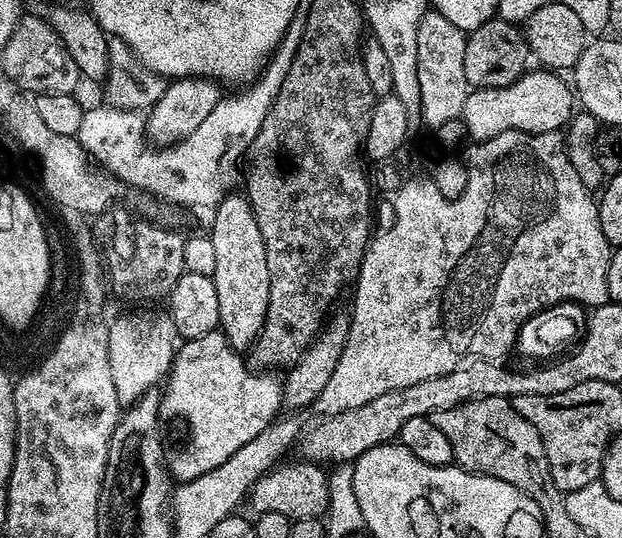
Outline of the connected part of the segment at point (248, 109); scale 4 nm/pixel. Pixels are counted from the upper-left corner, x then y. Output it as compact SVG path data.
M294 23L286 31L286 35L278 43L278 47L273 51L268 62L264 64L264 69L250 87L243 91L238 91L234 97L228 95L221 96L218 107L210 111L195 131L190 131L186 139L182 139L177 145L167 147L157 147L150 140L146 132L146 121L137 110L134 109L114 109L107 103L101 103L97 109L85 108L82 127L78 134L81 147L88 152L92 160L102 169L107 169L113 173L119 181L123 181L125 186L141 189L144 193L154 193L158 197L169 201L172 205L181 205L184 209L208 209L215 210L216 206L223 203L224 198L233 192L232 189L241 184L242 181L242 161L240 156L247 154L252 148L254 139L258 131L262 131L262 123L266 123L266 115L270 115L270 107L274 107L274 99L278 99L278 91L282 91L282 83L286 80L286 74L290 71L290 66L294 63L298 43L302 43L304 34L303 24Z

